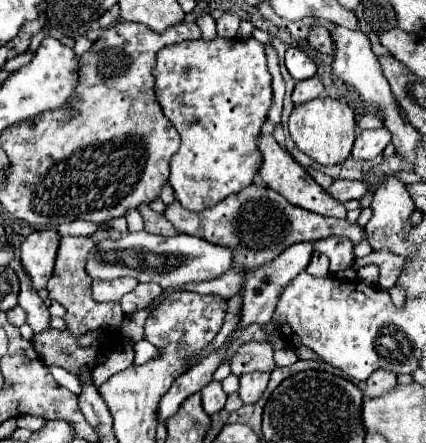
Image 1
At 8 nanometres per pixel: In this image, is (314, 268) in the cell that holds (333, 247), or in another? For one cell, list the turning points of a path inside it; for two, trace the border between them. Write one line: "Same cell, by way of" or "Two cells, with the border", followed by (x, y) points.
Two cells, with the border (314, 252), (322, 253), (323, 255), (326, 255), (329, 258), (330, 272)

